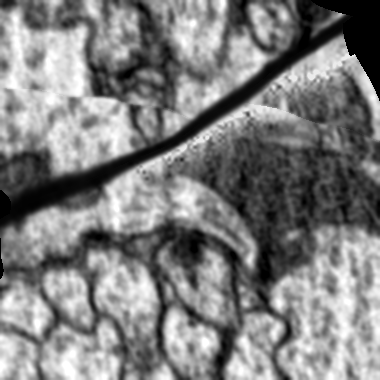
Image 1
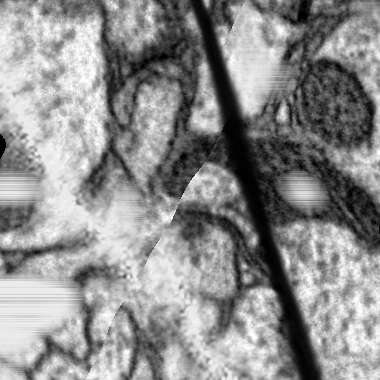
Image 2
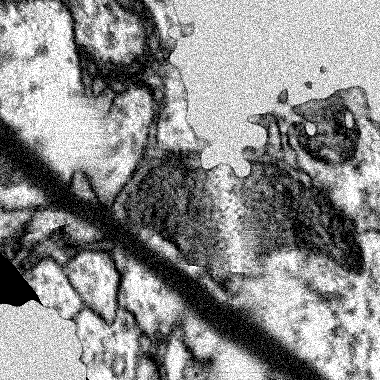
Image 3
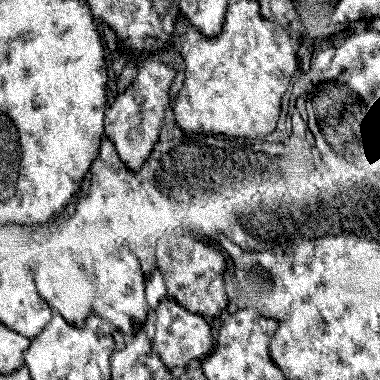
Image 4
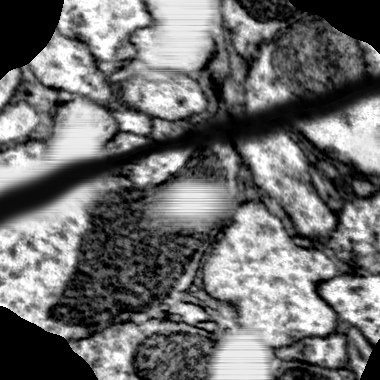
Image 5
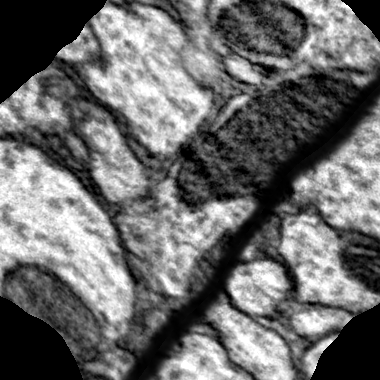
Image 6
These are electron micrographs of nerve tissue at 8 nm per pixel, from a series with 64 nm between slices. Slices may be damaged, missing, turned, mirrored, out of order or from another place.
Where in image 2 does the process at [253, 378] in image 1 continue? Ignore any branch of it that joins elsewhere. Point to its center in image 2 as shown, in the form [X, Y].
[252, 341]

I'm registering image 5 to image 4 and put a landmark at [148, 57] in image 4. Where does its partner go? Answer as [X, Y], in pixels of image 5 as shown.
[322, 213]

